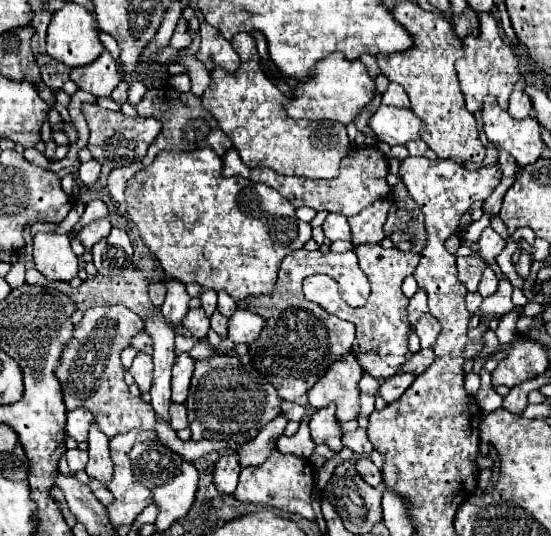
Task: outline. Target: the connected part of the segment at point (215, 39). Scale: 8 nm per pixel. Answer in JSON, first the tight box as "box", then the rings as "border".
{"box":[196,22,240,72],"border":[[[202,22],[200,24],[200,36],[202,36],[202,44],[200,44],[196,58],[200,62],[204,62],[204,66],[208,70],[222,66],[224,70],[234,72],[240,66],[238,54],[234,52],[232,44],[218,32],[218,28],[210,26],[208,22]]]}

